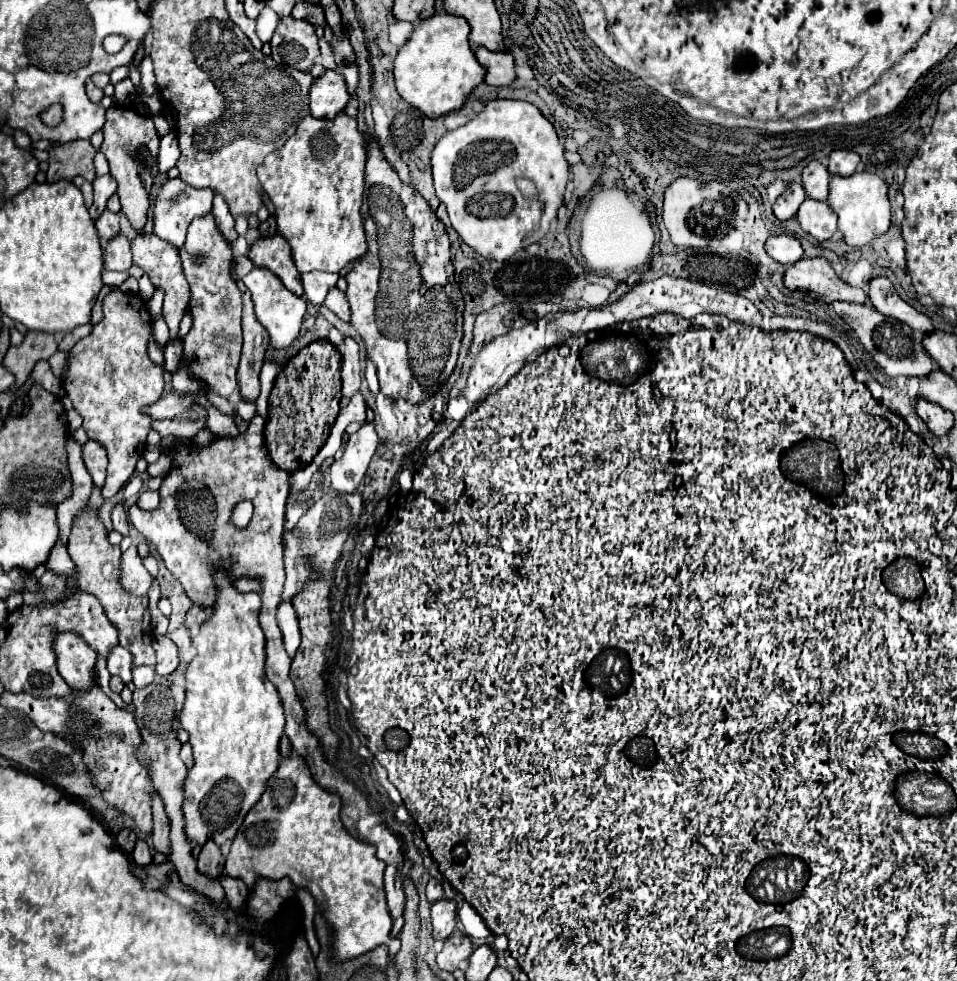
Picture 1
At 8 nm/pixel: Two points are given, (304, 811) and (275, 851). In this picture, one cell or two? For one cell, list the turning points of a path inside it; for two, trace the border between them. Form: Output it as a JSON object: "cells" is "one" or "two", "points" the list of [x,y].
{"cells":"one","points":[[285,827]]}

